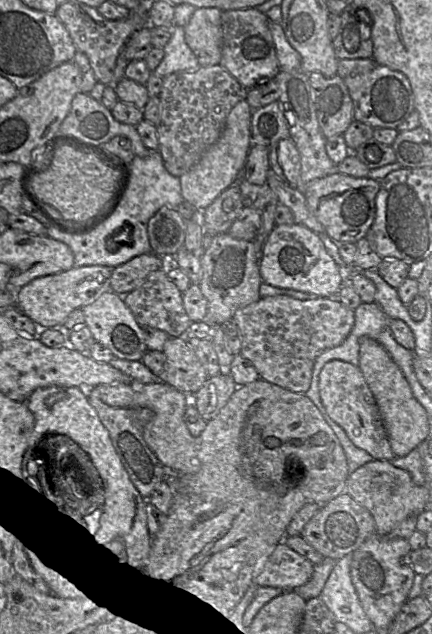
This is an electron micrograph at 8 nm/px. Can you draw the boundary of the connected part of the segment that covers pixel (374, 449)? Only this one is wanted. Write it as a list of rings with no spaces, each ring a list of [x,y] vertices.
[[[337,359],[327,362],[319,375],[319,393],[329,417],[344,430],[356,447],[366,451],[375,460],[391,461],[395,458],[375,398],[358,366]]]

